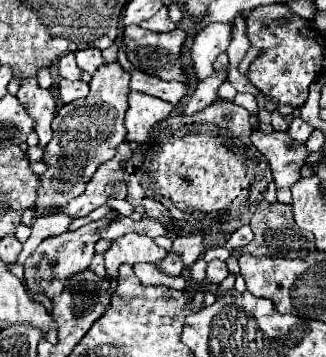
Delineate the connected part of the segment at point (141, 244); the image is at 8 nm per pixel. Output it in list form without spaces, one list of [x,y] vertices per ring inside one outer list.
[[[125,234],[117,238],[109,250],[105,252],[105,268],[109,276],[117,276],[117,268],[127,262],[127,264],[139,264],[139,262],[159,262],[167,256],[167,250],[159,248],[153,238],[141,236],[141,234]]]

